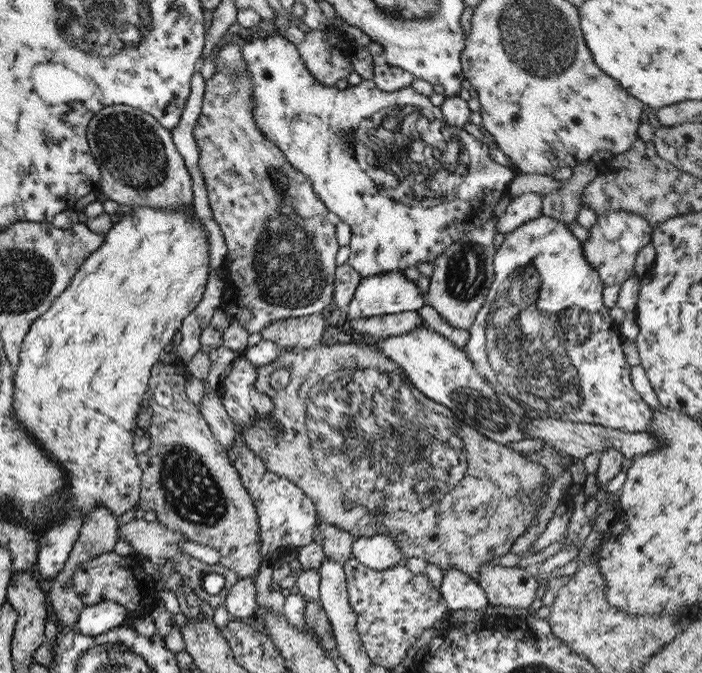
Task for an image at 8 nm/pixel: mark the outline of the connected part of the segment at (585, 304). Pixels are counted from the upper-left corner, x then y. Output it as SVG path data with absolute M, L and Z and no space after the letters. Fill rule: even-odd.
M539 215L537 218L524 222L503 237L501 245L494 251L492 259L494 274L491 285L485 294L485 303L476 312L473 324L467 330L469 339L467 339L465 348L463 348L474 369L490 386L499 389L519 405L529 407L529 410L533 410L535 416L539 416L541 419L559 419L599 425L608 429L620 430L621 432L645 431L651 422L651 418L653 418L653 412L635 392L631 384L630 366L625 361L621 351L622 339L619 328L613 319L609 317L608 308L603 306L602 290L604 285L599 280L595 270L591 269L587 260L583 258L582 244L578 241L578 238L571 234L566 223L559 222L545 215Z

